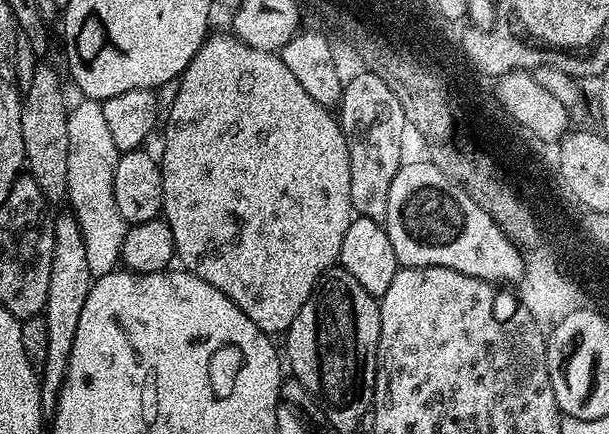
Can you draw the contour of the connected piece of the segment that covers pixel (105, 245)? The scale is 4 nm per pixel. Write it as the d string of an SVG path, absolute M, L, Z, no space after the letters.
M80 98L68 110L66 122L70 134L70 154L67 159L67 203L72 203L71 213L76 217L86 242L86 258L90 261L93 277L105 276L117 271L121 263L120 251L130 225L118 214L118 202L114 202L114 172L121 153L114 146L114 138L106 127L102 103L98 100Z

